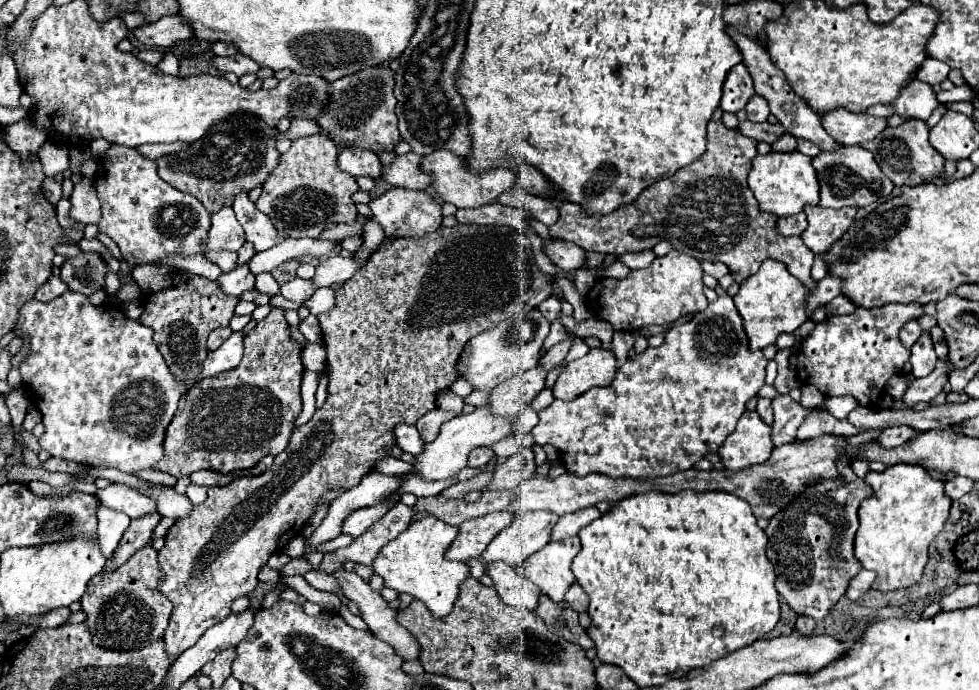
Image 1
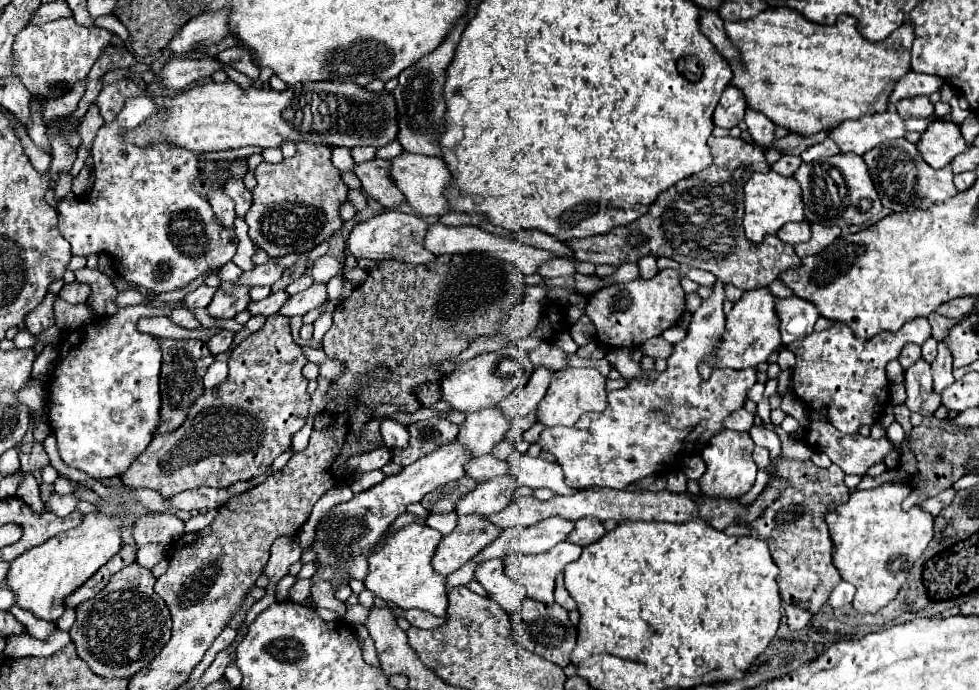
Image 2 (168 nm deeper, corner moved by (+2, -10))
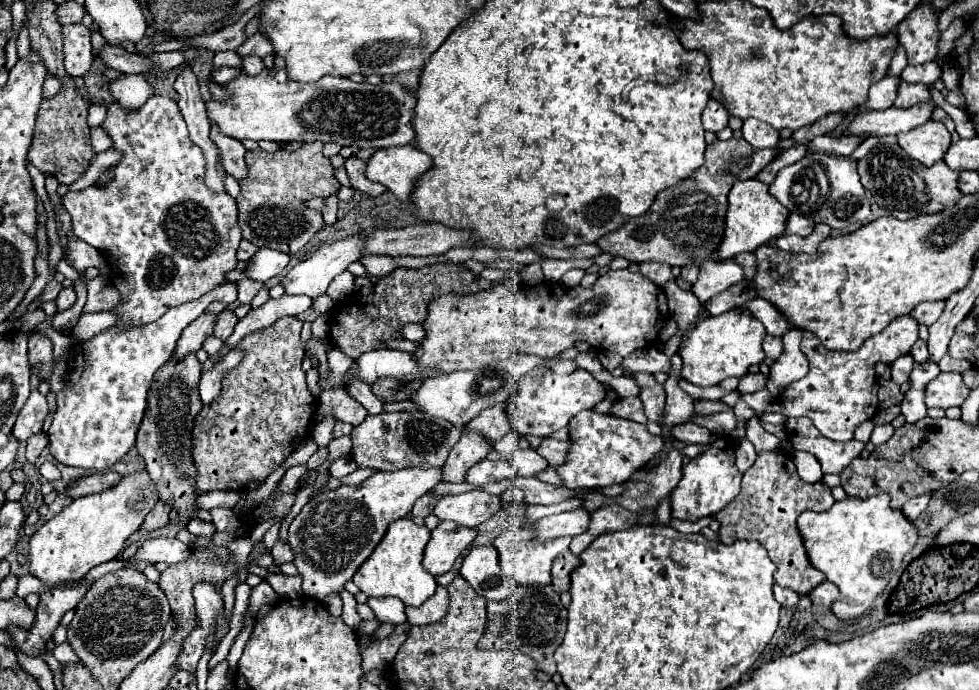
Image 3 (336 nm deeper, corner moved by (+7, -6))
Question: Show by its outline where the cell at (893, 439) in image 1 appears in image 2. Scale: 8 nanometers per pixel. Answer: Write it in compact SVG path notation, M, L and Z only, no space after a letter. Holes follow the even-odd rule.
M812 422L810 430L806 430L804 440L818 452L826 452L834 464L838 464L846 474L860 474L864 476L866 470L878 462L884 462L884 458L894 450L894 444L884 436L880 440L866 438L856 434L842 434L838 432L830 422Z

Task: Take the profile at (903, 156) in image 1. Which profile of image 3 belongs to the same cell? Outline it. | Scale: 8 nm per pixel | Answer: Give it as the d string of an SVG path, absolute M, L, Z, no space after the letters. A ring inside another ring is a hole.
M897 144L875 146L865 158L857 162L861 184L875 198L875 202L891 216L899 220L915 218L921 214L937 214L945 208L951 208L963 194L957 188L959 172L953 172L943 160L931 168L907 156Z

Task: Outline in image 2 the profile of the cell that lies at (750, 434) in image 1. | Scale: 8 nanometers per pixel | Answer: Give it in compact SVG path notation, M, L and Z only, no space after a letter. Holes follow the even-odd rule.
M724 430L718 436L714 436L714 440L710 440L710 444L702 450L702 458L706 462L706 472L700 478L702 494L722 498L740 498L742 494L746 494L754 486L758 474L758 466L752 460L754 446L756 444L754 440L750 440L748 432Z

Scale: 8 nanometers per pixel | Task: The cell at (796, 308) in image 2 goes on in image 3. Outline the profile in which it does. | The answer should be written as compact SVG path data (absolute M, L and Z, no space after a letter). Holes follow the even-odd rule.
M753 298L741 306L735 306L735 310L739 310L739 308L749 310L749 314L753 314L765 326L767 334L771 334L771 336L783 336L791 328L789 322L783 318L783 314L773 304L769 304L767 300Z

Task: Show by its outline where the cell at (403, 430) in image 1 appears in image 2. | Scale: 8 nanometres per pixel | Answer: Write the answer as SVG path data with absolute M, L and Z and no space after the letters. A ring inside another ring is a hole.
M382 418L380 422L380 434L382 434L382 442L386 448L392 450L402 450L408 444L408 428L390 420L390 418Z

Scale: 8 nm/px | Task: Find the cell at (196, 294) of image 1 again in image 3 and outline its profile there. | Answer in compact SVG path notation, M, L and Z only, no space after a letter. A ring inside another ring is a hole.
M189 354L183 360L169 360L153 378L153 384L151 384L149 396L147 396L147 410L145 410L143 422L139 426L139 432L137 432L137 450L147 464L147 472L153 478L153 482L161 494L161 500L171 506L169 520L171 520L171 524L181 524L181 526L185 526L185 522L181 522L181 520L189 522L191 518L195 518L195 514L199 510L195 500L201 496L201 492L197 492L197 488L193 488L195 476L197 476L197 466L193 464L193 456L191 456L191 450L193 450L191 430L195 424L195 416L203 408L201 398L199 398L199 378L201 378L201 364L195 358L195 354Z

